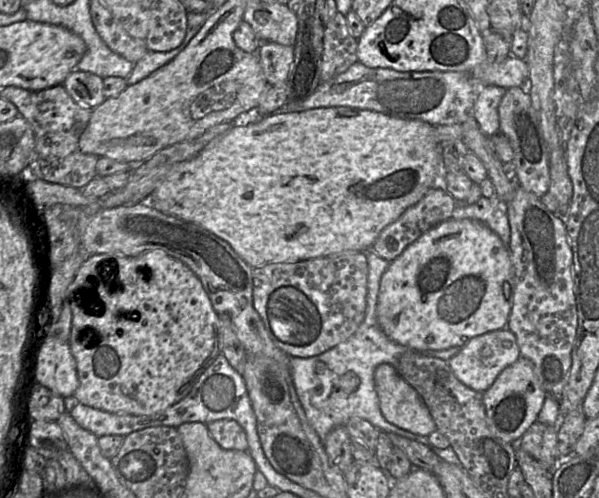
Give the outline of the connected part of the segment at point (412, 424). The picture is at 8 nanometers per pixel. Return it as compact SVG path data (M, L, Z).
M388 363L378 365L374 373L374 382L381 413L388 422L425 437L437 430L427 406L417 391L401 377L394 366Z

